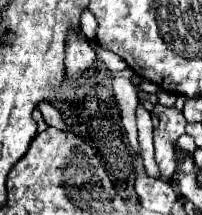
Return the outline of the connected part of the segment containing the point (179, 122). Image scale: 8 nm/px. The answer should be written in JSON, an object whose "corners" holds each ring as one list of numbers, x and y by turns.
{"corners":[[154,105,152,109,152,123,154,123,154,149,156,149,156,163,160,167,160,179,170,183,170,177,176,169,174,163,174,143,184,133,186,119,180,109]]}

